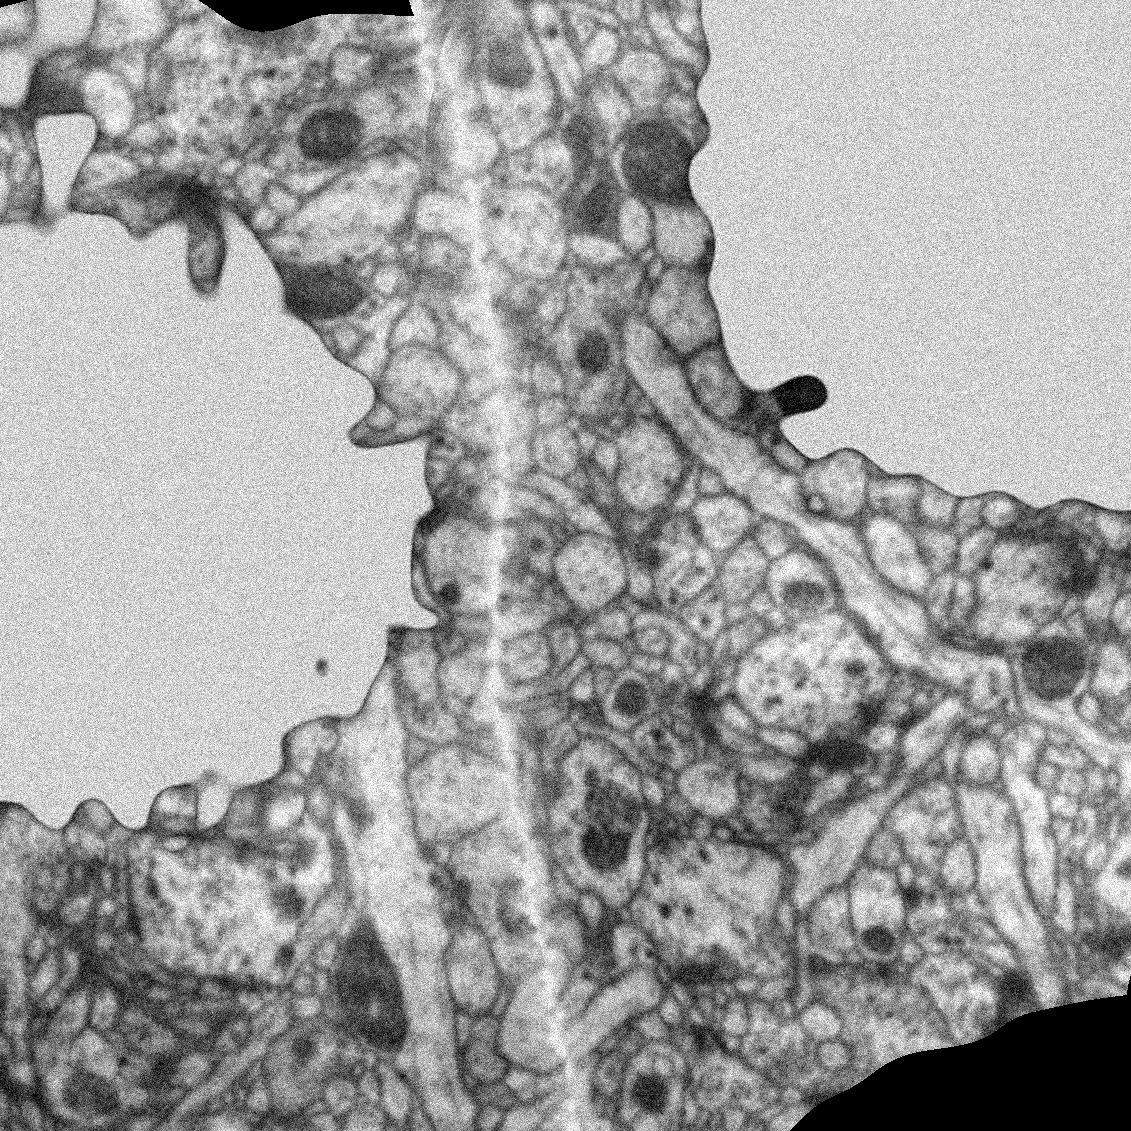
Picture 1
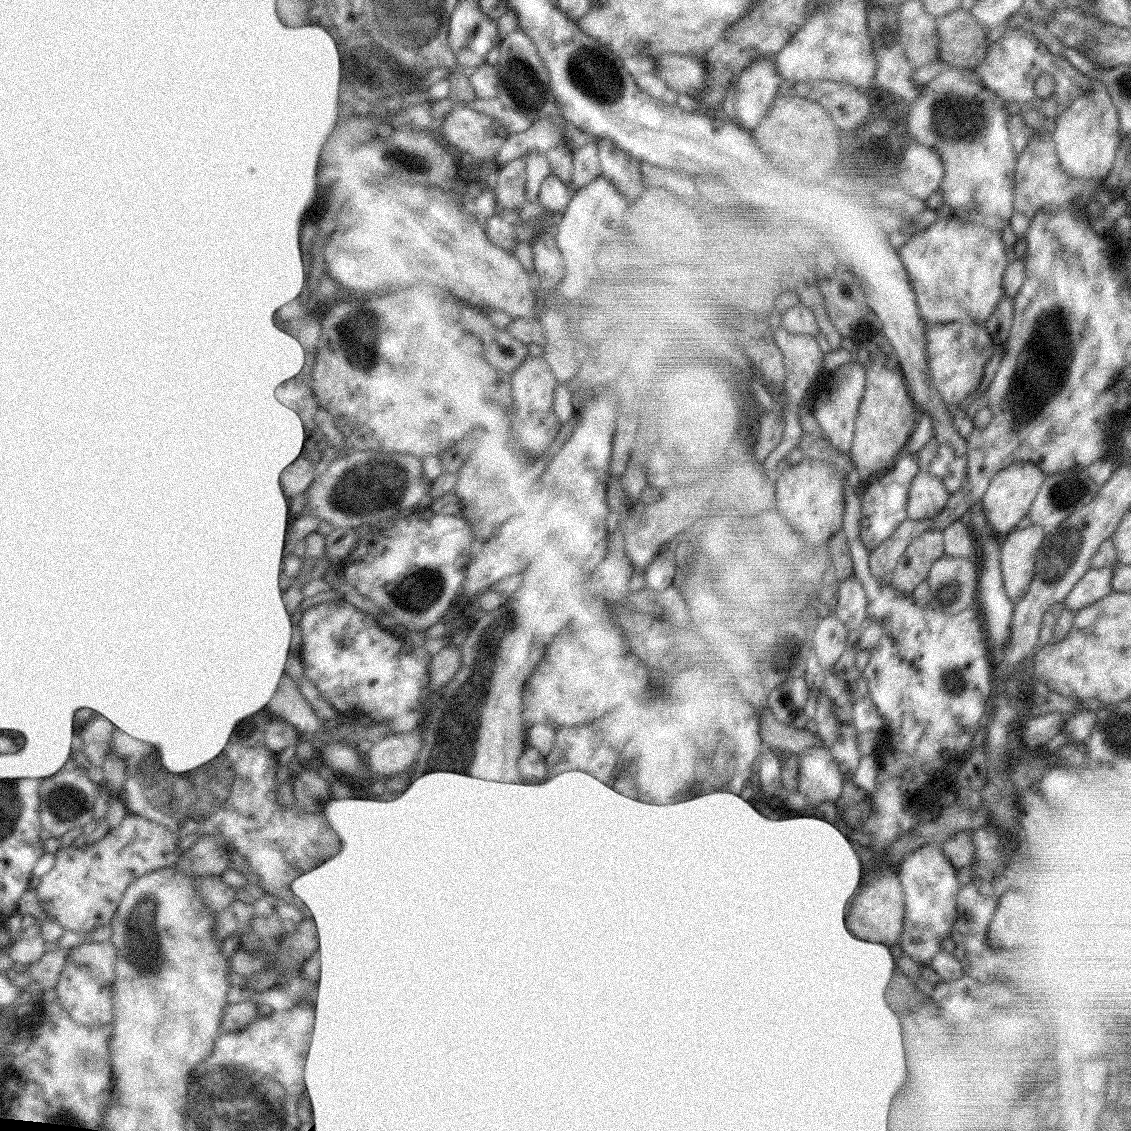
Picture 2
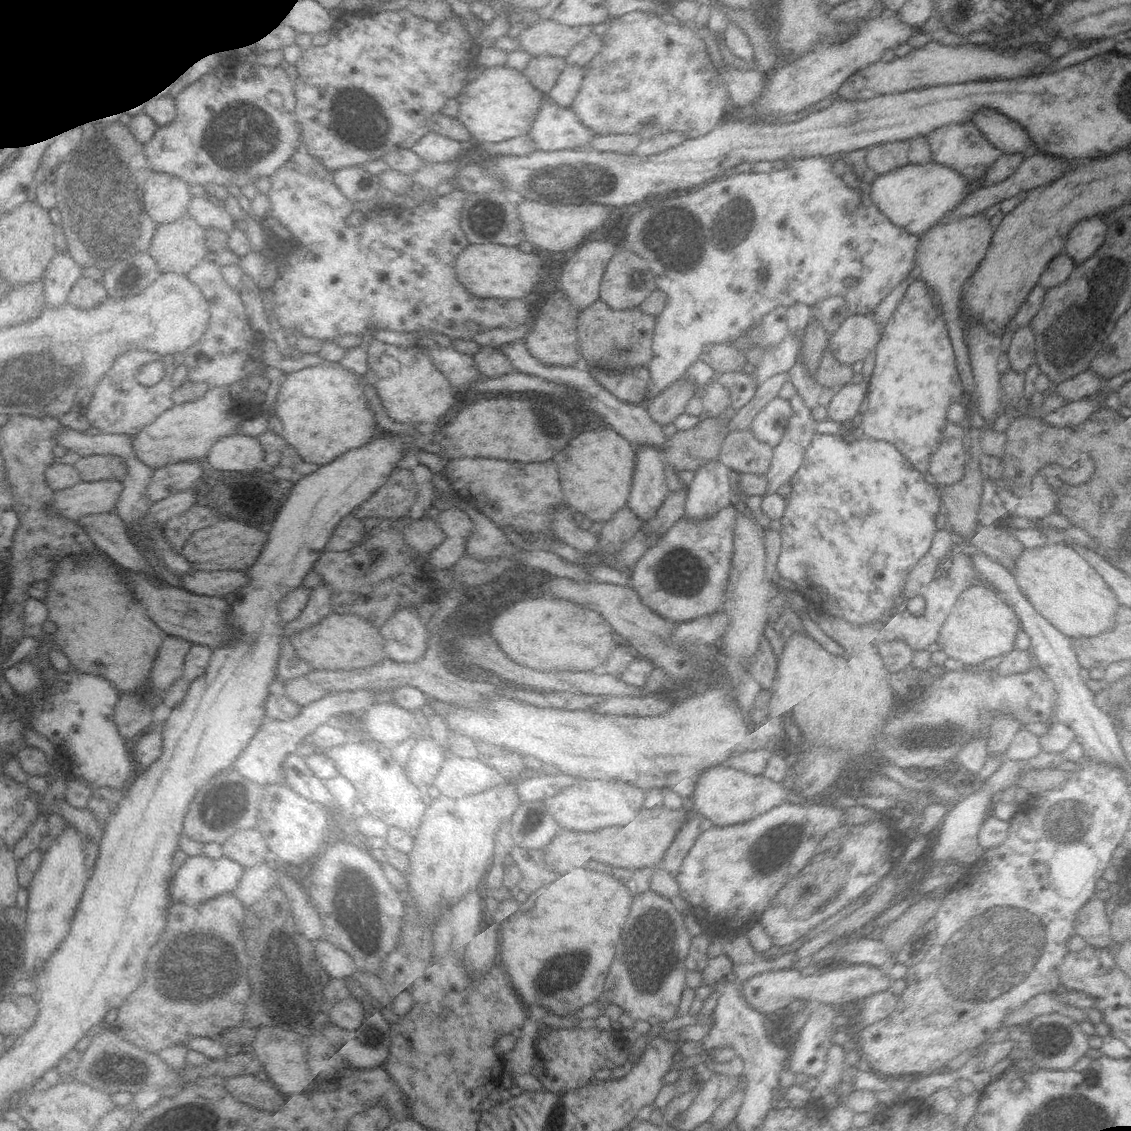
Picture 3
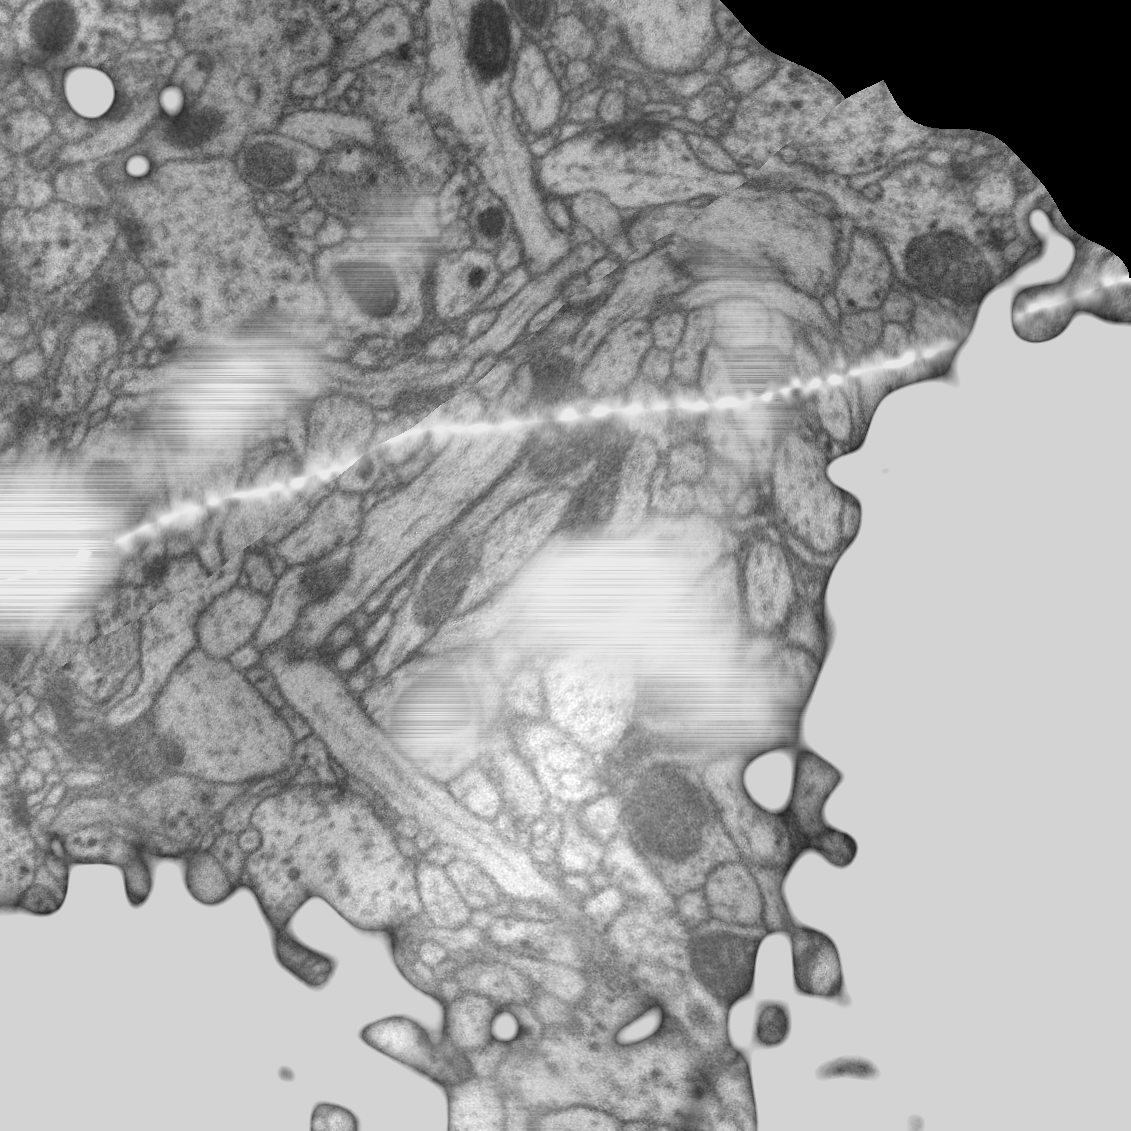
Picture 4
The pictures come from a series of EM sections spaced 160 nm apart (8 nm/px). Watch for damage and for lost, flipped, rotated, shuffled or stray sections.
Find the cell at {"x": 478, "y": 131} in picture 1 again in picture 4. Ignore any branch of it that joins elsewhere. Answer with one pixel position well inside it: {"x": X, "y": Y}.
{"x": 686, "y": 358}

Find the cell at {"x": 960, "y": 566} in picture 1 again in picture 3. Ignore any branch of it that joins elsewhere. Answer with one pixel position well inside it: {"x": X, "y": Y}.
{"x": 555, "y": 129}

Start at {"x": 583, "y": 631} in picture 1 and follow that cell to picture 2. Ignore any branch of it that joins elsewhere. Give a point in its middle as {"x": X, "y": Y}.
{"x": 813, "y": 570}

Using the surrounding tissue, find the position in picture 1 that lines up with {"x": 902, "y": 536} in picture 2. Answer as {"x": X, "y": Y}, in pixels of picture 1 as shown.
{"x": 713, "y": 561}

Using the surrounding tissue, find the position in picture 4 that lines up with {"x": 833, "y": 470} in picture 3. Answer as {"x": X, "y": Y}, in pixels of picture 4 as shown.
{"x": 389, "y": 900}

